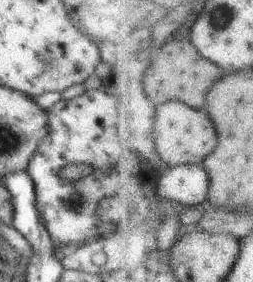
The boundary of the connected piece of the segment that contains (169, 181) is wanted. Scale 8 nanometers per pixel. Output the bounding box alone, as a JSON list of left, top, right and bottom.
[157,164,211,208]

